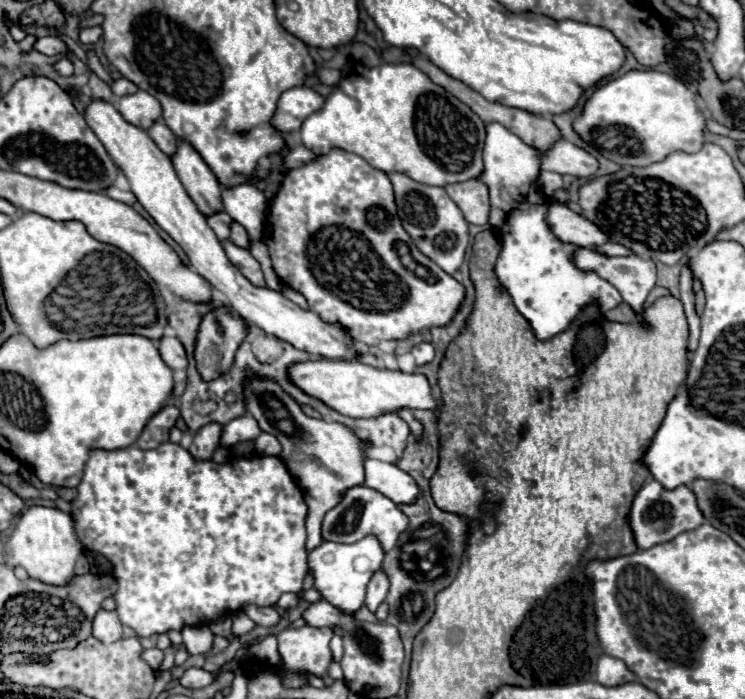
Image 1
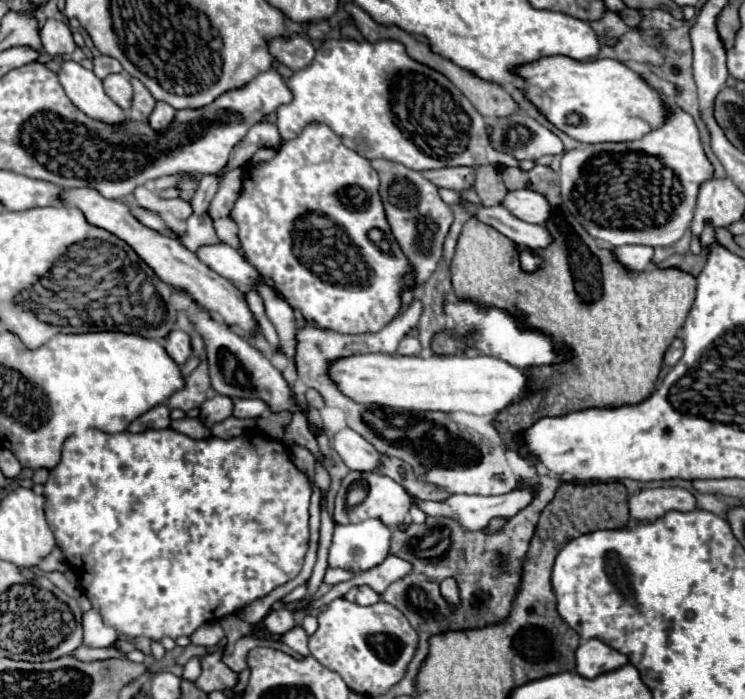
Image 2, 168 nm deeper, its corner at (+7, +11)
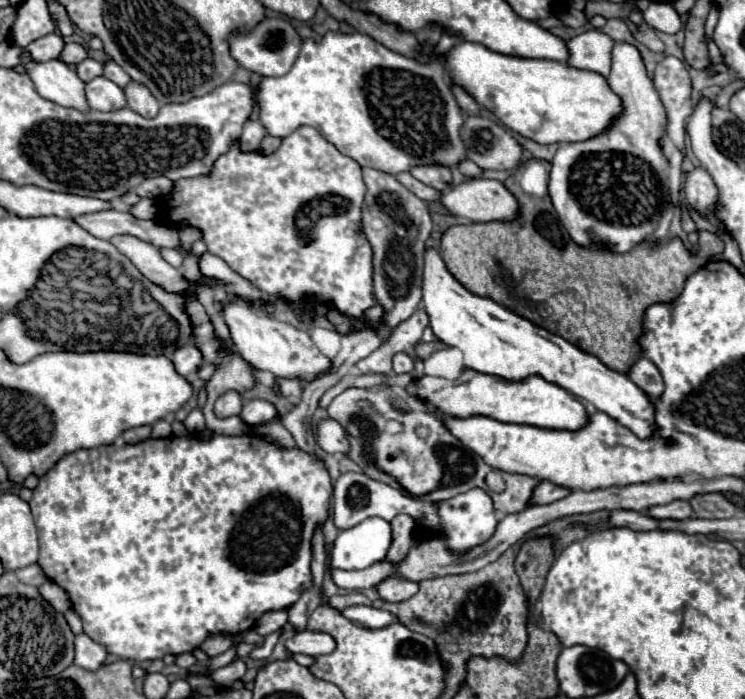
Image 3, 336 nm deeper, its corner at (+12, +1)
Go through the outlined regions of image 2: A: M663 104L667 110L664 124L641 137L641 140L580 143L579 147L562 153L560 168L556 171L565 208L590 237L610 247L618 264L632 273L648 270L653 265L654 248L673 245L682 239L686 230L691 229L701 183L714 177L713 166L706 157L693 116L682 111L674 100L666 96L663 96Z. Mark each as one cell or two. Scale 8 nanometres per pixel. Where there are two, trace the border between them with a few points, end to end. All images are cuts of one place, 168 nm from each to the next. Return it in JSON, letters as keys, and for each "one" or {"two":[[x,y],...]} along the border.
{"A":{"two":[[654,247],[646,244],[622,244],[611,248]]}}

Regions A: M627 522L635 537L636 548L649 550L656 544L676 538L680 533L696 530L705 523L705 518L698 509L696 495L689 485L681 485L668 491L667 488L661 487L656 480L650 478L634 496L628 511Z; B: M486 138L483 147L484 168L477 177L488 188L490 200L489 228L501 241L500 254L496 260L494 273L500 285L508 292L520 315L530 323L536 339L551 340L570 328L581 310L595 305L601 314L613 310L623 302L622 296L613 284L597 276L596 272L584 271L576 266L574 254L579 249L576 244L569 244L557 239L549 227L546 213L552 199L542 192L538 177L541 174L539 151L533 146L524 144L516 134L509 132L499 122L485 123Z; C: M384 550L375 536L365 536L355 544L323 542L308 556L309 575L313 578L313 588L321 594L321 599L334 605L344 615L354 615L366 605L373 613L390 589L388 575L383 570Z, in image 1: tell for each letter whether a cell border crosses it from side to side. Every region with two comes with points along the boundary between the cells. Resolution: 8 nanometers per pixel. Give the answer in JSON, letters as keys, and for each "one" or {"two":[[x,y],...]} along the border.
{"A":"one","B":"one","C":{"two":[[382,568],[367,583],[365,604]]}}

